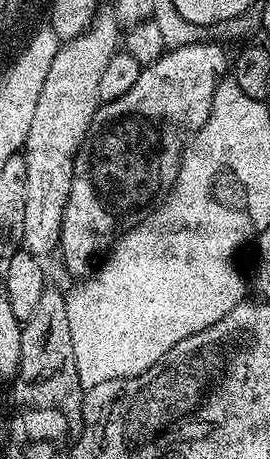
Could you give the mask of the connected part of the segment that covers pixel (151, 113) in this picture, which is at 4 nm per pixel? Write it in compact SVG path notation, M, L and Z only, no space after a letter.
M207 41L191 43L190 45L182 45L181 47L165 50L164 55L158 57L158 61L147 64L147 66L141 70L138 81L134 81L134 86L132 86L127 93L122 93L122 97L118 97L109 103L101 103L100 106L96 108L94 117L88 126L88 136L84 138L84 143L80 147L80 152L76 154L76 160L74 161L74 177L70 181L70 197L66 201L66 213L62 217L62 233L60 234L58 251L59 254L64 254L64 267L70 274L80 275L76 277L87 276L89 272L93 270L94 262L92 263L92 258L94 258L95 255L97 255L97 257L103 256L124 232L136 226L136 224L139 223L141 219L145 218L157 204L167 199L168 194L172 191L172 187L176 184L176 178L180 172L180 157L184 154L184 148L188 146L192 136L202 129L202 125L206 125L206 121L210 117L212 98L216 92L216 86L219 85L229 63L230 55L227 55L218 44L207 43Z

